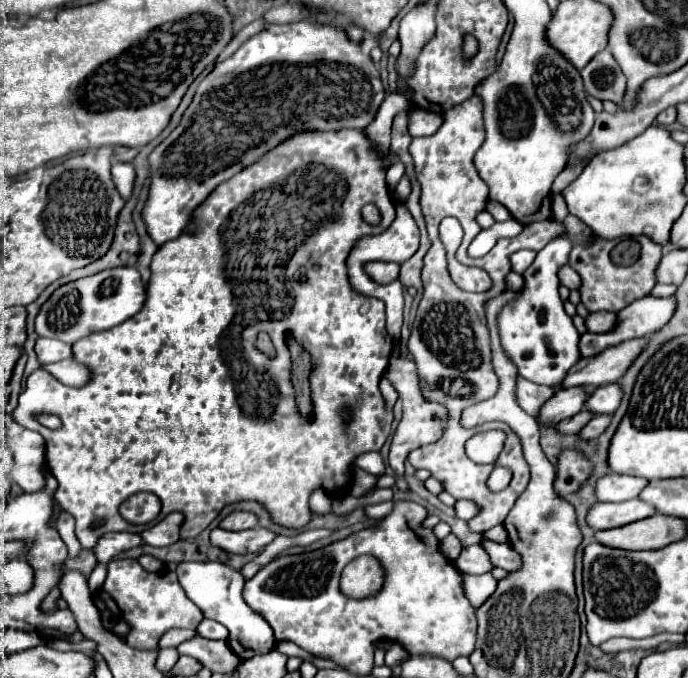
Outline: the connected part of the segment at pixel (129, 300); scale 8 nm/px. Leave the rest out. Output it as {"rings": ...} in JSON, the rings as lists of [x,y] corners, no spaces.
{"rings":[[[116,267],[62,285],[42,307],[36,317],[36,333],[42,337],[60,339],[68,345],[104,329],[112,329],[134,317],[146,301],[146,287],[134,267]]]}

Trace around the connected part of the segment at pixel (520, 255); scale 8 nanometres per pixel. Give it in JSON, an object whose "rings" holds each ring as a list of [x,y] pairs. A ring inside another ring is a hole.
{"rings":[[[524,249],[524,251],[516,251],[514,257],[510,259],[512,271],[518,273],[518,275],[522,275],[522,273],[532,265],[534,257],[536,257],[536,251],[526,251],[526,249]]]}

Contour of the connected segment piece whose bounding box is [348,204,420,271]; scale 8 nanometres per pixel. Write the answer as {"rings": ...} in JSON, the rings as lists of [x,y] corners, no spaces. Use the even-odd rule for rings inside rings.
{"rings":[[[404,204],[396,207],[396,218],[384,235],[366,237],[356,243],[348,257],[348,271],[356,271],[356,265],[364,265],[368,261],[392,261],[404,263],[418,249],[418,227],[411,213]]]}

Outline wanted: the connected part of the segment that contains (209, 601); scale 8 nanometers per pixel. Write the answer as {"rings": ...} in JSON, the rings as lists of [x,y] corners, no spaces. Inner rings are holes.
{"rings":[[[186,561],[178,565],[178,581],[186,591],[188,599],[200,607],[204,617],[222,623],[230,631],[228,645],[240,659],[250,659],[256,653],[268,653],[276,647],[276,639],[268,621],[264,621],[260,613],[250,609],[242,597],[246,579],[242,577],[240,571],[232,571],[228,565],[216,563],[216,561],[206,561],[206,563]],[[232,573],[234,573],[234,579],[232,579]]]}

